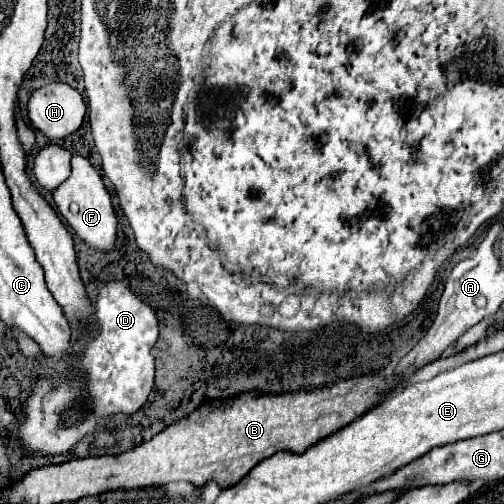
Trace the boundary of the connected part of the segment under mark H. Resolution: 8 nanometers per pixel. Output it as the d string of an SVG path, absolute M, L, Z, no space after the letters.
M52 82L36 90L28 102L32 126L50 140L62 140L76 132L86 114L86 104L78 90L64 82Z

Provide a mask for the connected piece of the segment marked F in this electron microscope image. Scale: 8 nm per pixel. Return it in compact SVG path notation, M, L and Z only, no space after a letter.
M72 156L72 174L70 178L60 184L60 188L54 192L54 202L58 214L68 222L68 226L76 232L76 236L86 242L86 246L98 250L100 254L108 254L116 246L116 230L118 230L118 218L112 206L112 198L102 184L102 178L98 170L90 164L90 160L82 156Z

